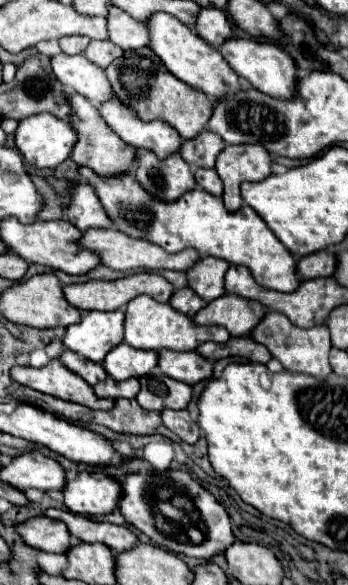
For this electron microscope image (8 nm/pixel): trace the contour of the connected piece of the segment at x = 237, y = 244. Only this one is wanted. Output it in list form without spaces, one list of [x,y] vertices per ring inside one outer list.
[[[80,168],[80,174],[88,180],[88,184],[94,186],[100,204],[104,206],[116,230],[132,238],[158,244],[166,252],[194,248],[200,256],[222,258],[232,266],[248,266],[252,278],[268,290],[292,292],[300,284],[296,278],[296,260],[248,204],[236,212],[228,212],[222,204],[222,198],[212,196],[200,188],[188,190],[174,202],[164,202],[144,190],[132,172],[110,178],[96,176],[96,172],[90,168]]]

